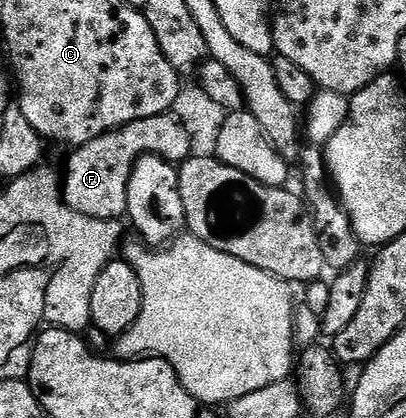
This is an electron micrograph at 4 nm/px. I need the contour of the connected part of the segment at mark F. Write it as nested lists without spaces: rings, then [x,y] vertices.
[[[172,111],[124,124],[68,153],[69,161],[63,171],[64,200],[71,210],[89,218],[121,220],[127,213],[127,182],[137,159],[162,156],[165,160],[182,162],[191,156],[191,142],[187,126]]]

